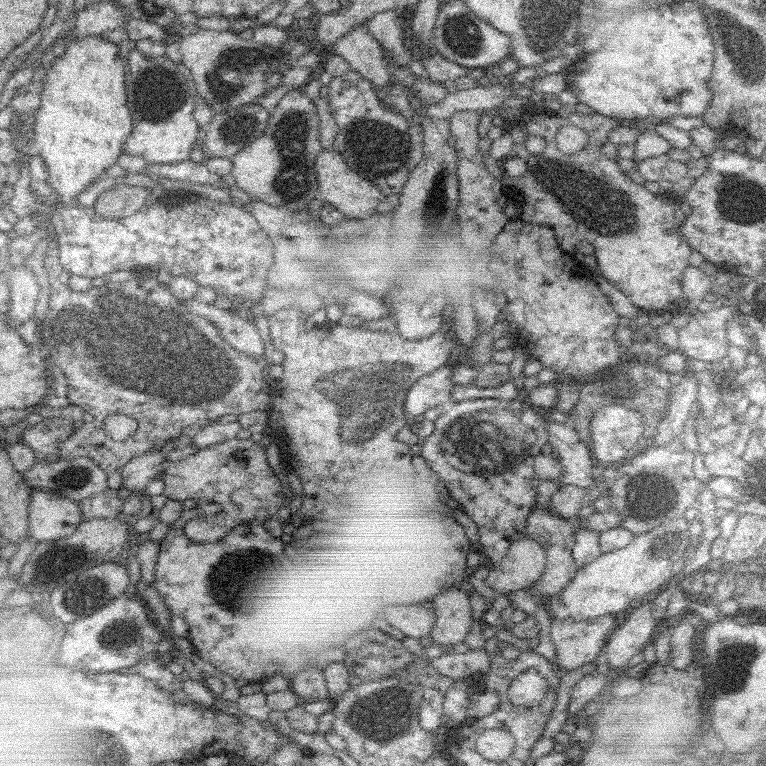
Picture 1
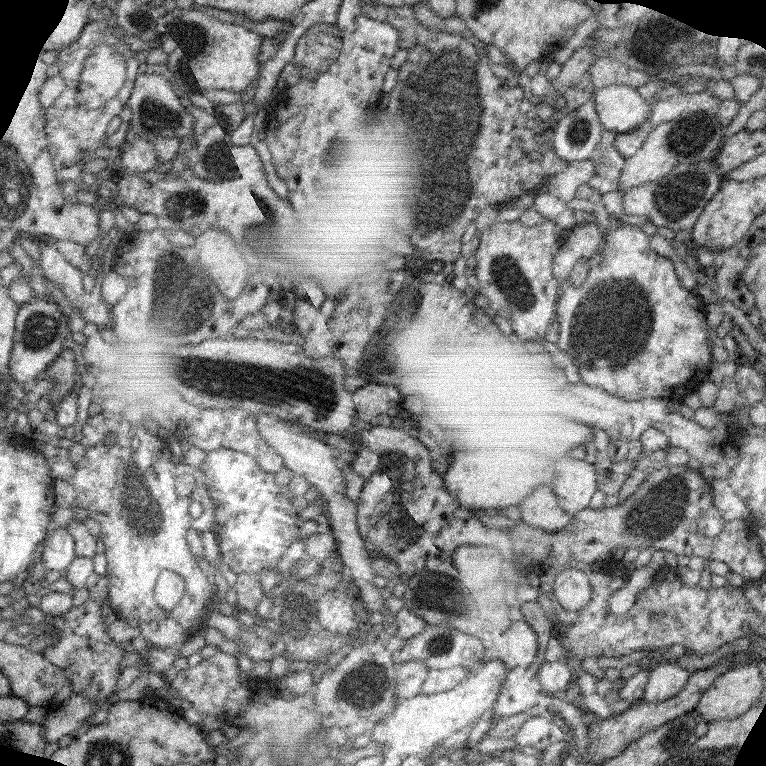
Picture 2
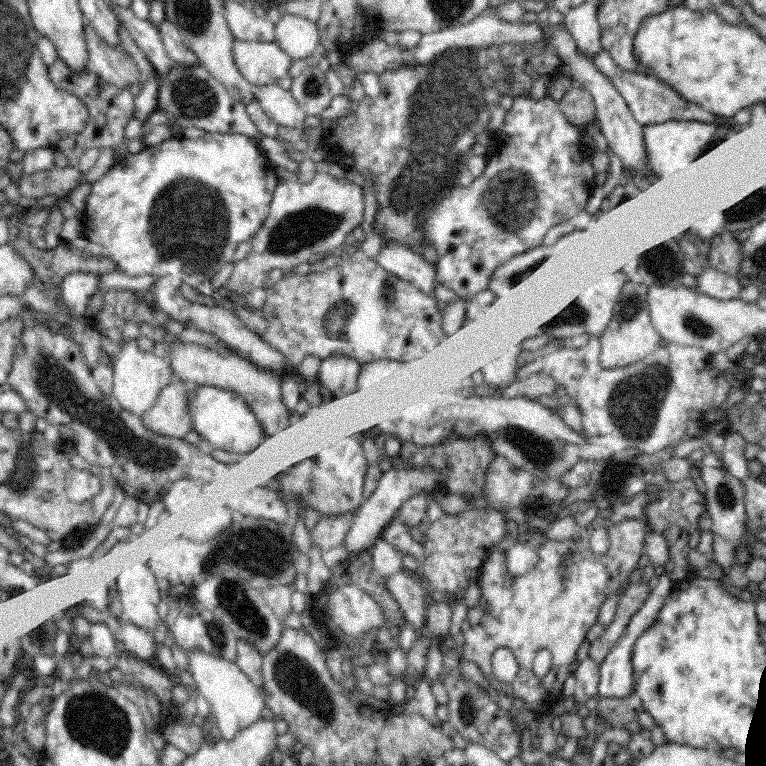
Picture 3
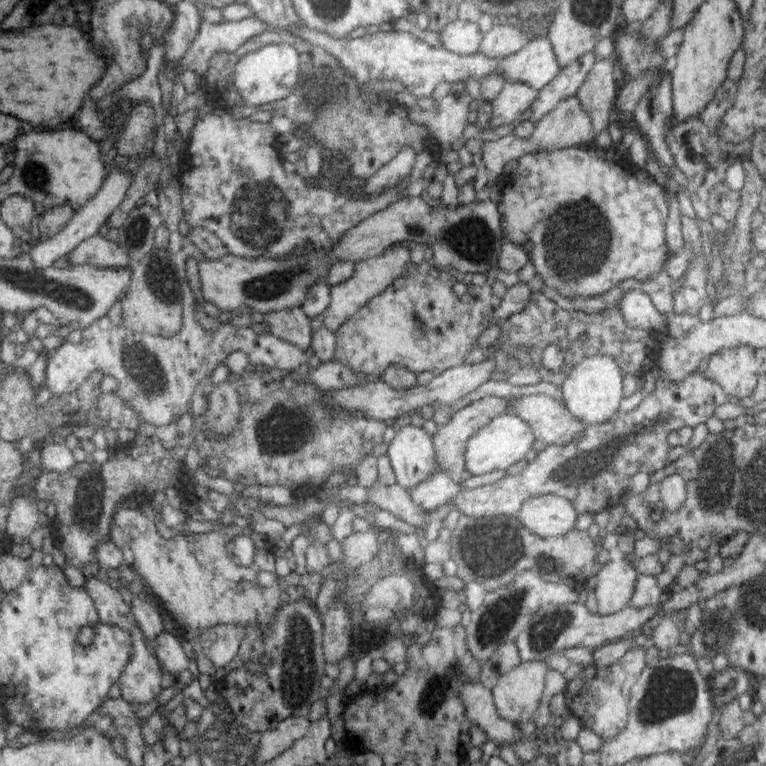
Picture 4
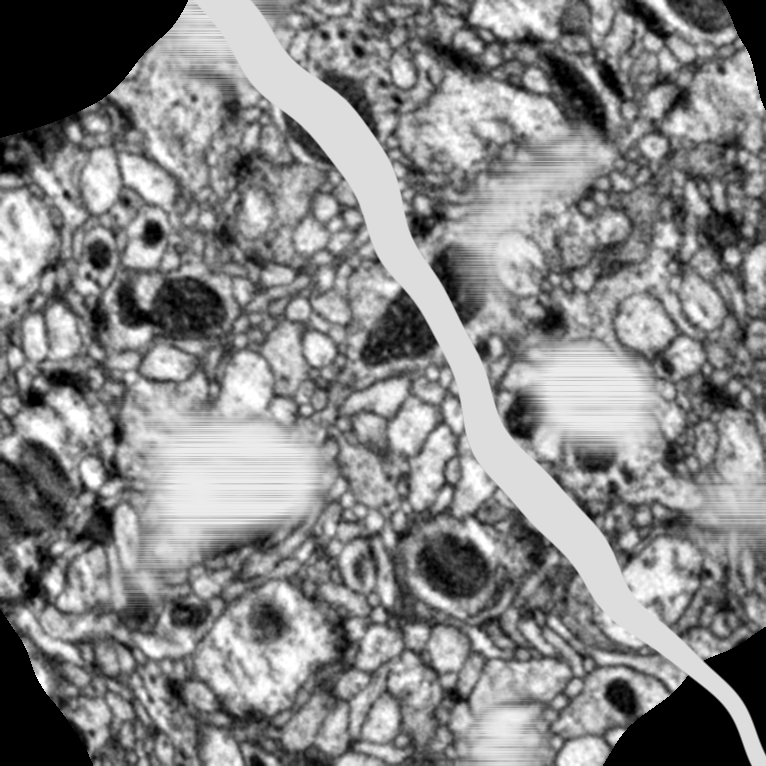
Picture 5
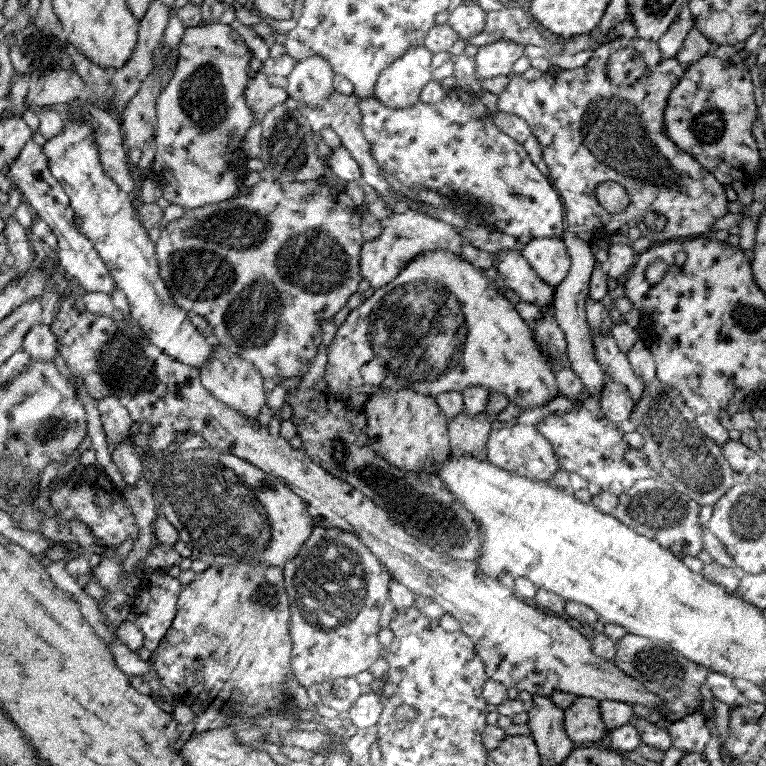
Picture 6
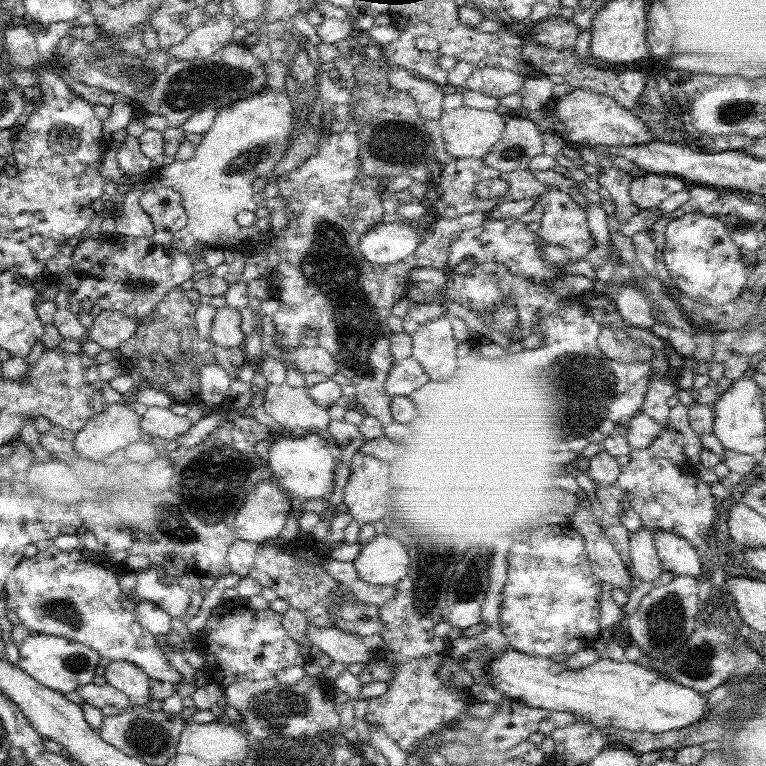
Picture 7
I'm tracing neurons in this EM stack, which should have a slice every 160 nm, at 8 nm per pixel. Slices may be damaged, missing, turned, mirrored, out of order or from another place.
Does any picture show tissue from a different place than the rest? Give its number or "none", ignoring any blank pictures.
6

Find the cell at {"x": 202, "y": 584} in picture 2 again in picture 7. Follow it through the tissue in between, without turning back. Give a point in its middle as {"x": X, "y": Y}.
{"x": 249, "y": 140}

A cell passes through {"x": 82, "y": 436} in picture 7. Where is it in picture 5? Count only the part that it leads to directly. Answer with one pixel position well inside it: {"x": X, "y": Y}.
{"x": 155, "y": 187}

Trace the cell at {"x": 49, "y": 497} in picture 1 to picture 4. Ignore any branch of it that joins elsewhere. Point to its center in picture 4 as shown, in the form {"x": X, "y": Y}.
{"x": 466, "y": 37}

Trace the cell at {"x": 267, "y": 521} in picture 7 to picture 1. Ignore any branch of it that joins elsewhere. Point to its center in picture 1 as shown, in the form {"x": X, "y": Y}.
{"x": 523, "y": 562}

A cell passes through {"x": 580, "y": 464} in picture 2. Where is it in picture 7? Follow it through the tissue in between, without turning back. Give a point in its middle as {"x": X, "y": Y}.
{"x": 385, "y": 562}

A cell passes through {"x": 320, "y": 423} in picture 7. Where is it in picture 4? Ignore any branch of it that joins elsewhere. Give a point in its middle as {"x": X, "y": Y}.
{"x": 452, "y": 438}

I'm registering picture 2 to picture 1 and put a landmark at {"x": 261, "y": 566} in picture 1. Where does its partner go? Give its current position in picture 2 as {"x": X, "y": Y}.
{"x": 591, "y": 333}

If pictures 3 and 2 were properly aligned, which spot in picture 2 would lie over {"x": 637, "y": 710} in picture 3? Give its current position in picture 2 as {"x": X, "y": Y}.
{"x": 20, "y": 572}

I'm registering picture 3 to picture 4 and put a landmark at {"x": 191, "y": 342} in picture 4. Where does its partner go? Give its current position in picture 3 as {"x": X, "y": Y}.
{"x": 598, "y": 363}

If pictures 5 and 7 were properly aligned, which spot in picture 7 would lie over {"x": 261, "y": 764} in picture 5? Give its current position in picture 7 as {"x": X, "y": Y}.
{"x": 643, "y": 653}

